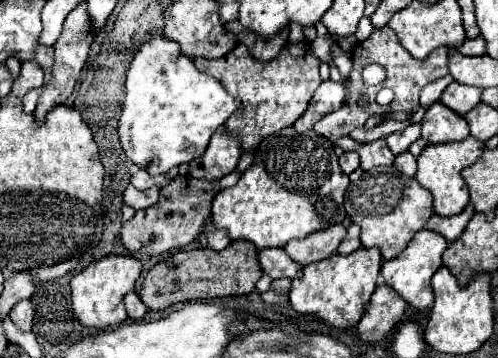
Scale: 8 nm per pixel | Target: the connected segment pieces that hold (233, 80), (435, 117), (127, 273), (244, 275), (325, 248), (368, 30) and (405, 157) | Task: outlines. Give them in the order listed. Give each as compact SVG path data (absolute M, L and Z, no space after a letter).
M307 40L299 44L285 44L279 56L267 62L253 58L245 44L237 44L235 50L231 50L225 58L195 58L193 62L201 72L223 82L233 98L241 100L237 112L225 122L225 130L239 136L241 146L247 152L255 150L265 136L291 126L307 110L313 92L321 84L319 60L315 58Z
M435 102L423 116L423 132L421 138L429 144L441 142L461 142L469 136L469 124L463 116L453 112L451 108Z
M105 256L85 270L77 272L69 286L71 286L71 302L77 320L87 328L113 328L127 320L127 312L123 306L123 296L133 290L137 278L141 274L141 262L133 256Z
M235 240L231 242L229 248L221 252L215 252L211 248L175 252L173 256L155 264L147 272L139 296L149 310L165 310L173 304L189 302L189 300L209 300L221 296L251 294L261 276L263 270L257 262L257 248L247 240Z
M335 224L331 228L319 230L317 234L309 234L309 238L287 242L285 252L301 266L307 266L311 262L317 262L317 260L323 260L323 258L329 258L331 254L335 254L335 250L343 238L345 238L345 226Z
M363 17L358 25L357 31L354 34L358 42L366 40L373 32L374 27L369 18Z
M403 152L395 158L395 168L407 176L415 176L417 172L417 158L411 152Z

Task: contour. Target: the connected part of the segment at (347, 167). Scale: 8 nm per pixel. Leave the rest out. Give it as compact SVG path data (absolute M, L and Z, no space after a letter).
M345 152L341 158L339 158L339 164L341 164L341 170L345 174L351 174L353 170L359 168L359 156L355 152Z

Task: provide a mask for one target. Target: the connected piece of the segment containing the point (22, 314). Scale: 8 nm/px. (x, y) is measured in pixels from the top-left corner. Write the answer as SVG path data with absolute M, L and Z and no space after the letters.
M21 300L15 304L15 308L11 310L9 318L13 320L13 324L19 328L19 330L31 330L31 324L33 324L33 306L29 300Z

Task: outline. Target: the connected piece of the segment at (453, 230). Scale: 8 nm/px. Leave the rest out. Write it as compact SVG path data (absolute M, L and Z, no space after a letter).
M469 204L469 206L467 206L461 214L457 214L457 216L439 216L439 214L433 214L433 216L427 220L425 228L427 228L427 230L433 230L433 232L441 234L445 240L453 242L453 240L457 240L457 238L463 234L463 230L465 230L465 226L469 224L473 212L475 212L475 210L473 210L473 206Z

